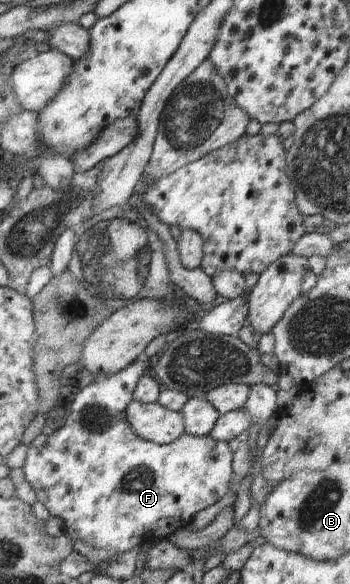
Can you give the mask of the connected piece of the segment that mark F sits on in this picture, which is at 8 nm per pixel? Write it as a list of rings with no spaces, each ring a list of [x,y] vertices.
[[[143,356],[127,368],[115,374],[105,376],[105,378],[96,380],[82,388],[76,394],[72,404],[72,411],[66,420],[66,425],[50,436],[39,435],[29,446],[27,459],[22,467],[27,482],[31,484],[37,494],[36,500],[47,508],[51,516],[59,516],[59,518],[63,519],[65,525],[64,532],[69,534],[73,542],[75,542],[75,550],[78,550],[89,562],[94,562],[95,566],[100,562],[111,560],[116,554],[131,550],[133,547],[145,544],[152,545],[154,542],[168,538],[174,530],[181,528],[185,524],[190,524],[197,512],[213,506],[230,489],[233,452],[230,450],[228,443],[215,440],[211,435],[195,436],[185,433],[172,443],[160,445],[141,438],[129,424],[126,417],[127,407],[134,399],[133,391],[137,381],[143,374],[150,372],[150,363],[149,358]]]

